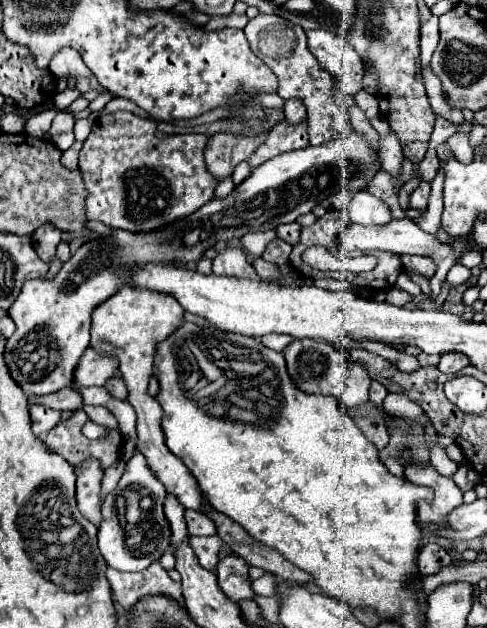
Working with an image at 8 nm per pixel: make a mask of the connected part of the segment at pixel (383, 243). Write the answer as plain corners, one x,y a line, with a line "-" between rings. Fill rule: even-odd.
409,218
403,220
393,220
387,222
383,226
361,226
361,224
345,224
345,228
339,234
339,244
347,250
361,250
361,252
369,252
369,250
387,250
393,254
421,254
421,256
431,256
437,262
437,282
431,282
433,288
433,298
441,292
441,286
445,282
445,274
449,272
449,268
455,264
455,260
459,258
461,252
461,242
453,242
453,246
439,242
437,238
433,238
431,234
423,232
417,228
417,224

